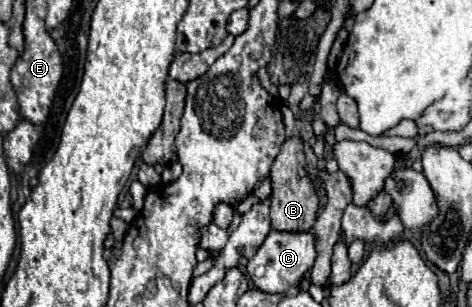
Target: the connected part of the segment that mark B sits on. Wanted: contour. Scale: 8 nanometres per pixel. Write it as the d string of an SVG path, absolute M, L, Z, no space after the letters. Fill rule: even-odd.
M287 138L271 166L271 228L279 232L311 232L317 218L317 192L305 172L305 154L301 138Z

